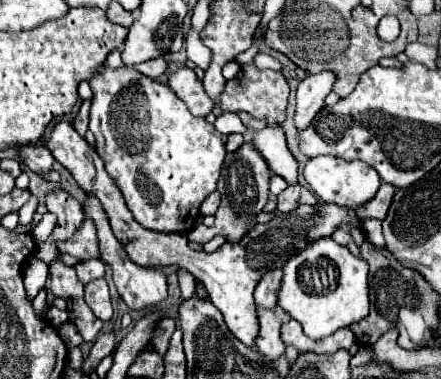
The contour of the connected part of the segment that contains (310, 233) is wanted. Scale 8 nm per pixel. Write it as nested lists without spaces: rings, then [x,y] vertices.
[[[61,121],[61,123],[55,125],[51,137],[47,139],[47,149],[53,153],[53,157],[63,167],[67,167],[71,171],[77,185],[87,195],[93,195],[101,201],[103,211],[109,217],[109,223],[113,227],[115,237],[121,241],[127,255],[131,259],[135,259],[137,265],[163,265],[163,267],[177,265],[177,267],[187,269],[197,281],[203,283],[203,287],[209,293],[209,299],[223,313],[225,325],[229,327],[229,331],[241,343],[245,343],[251,349],[255,349],[255,339],[259,335],[259,319],[257,319],[255,303],[253,303],[253,291],[255,291],[259,279],[271,269],[283,269],[283,265],[291,257],[295,257],[299,251],[303,251],[303,247],[307,247],[309,243],[331,237],[333,231],[343,221],[365,221],[365,219],[383,221],[385,215],[387,215],[387,209],[391,205],[393,193],[395,193],[393,185],[381,183],[375,197],[369,199],[367,203],[363,203],[361,207],[355,207],[355,209],[353,207],[329,205],[329,203],[299,205],[291,213],[277,213],[271,221],[255,225],[249,231],[249,235],[245,235],[245,239],[241,239],[241,243],[237,243],[237,245],[225,243],[217,251],[205,253],[205,251],[193,251],[189,247],[185,233],[159,233],[159,231],[149,231],[149,229],[141,227],[133,219],[117,183],[105,171],[101,157],[95,153],[93,147],[87,145],[87,141],[73,129],[71,123]]]

